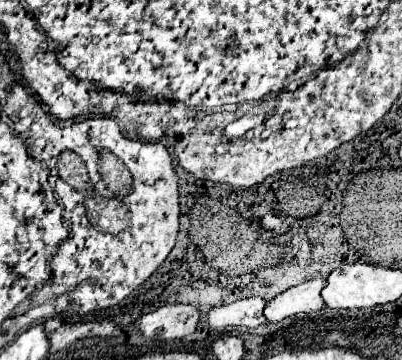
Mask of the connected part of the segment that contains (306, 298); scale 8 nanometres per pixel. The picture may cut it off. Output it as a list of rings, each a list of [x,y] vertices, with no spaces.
[[[318,278],[318,280],[308,280],[304,284],[288,288],[286,292],[278,294],[274,300],[270,300],[266,304],[264,316],[270,322],[280,322],[294,314],[322,310],[322,308],[326,308],[326,302],[320,296],[324,286],[326,286],[326,280]]]

